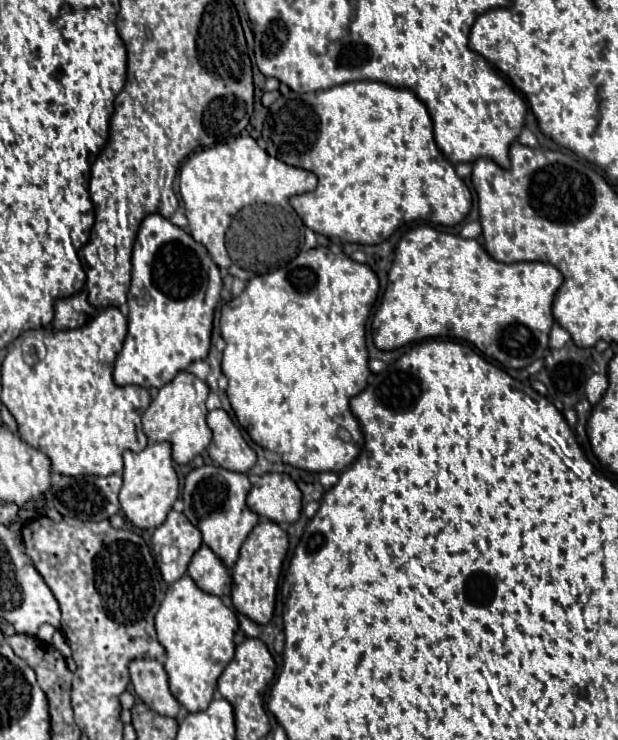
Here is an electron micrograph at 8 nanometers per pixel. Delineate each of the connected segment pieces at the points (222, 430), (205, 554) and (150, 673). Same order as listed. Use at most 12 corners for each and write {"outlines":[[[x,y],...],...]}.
{"outlines":[[[221,408],[207,414],[211,460],[249,472],[257,456]],[[205,544],[187,574],[207,594],[231,592],[227,568]],[[157,660],[129,664],[135,694],[157,714],[175,718],[179,702],[169,692]]]}

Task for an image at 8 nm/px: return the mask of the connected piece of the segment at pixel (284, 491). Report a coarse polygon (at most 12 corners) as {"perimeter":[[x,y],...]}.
{"perimeter":[[263,474],[247,506],[277,524],[301,514],[287,474]]}

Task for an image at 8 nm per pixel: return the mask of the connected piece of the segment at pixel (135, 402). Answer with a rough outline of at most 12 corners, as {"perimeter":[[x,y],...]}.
{"perimeter":[[127,318],[29,330],[1,366],[21,440],[65,476],[141,452],[141,386],[117,386]]}

